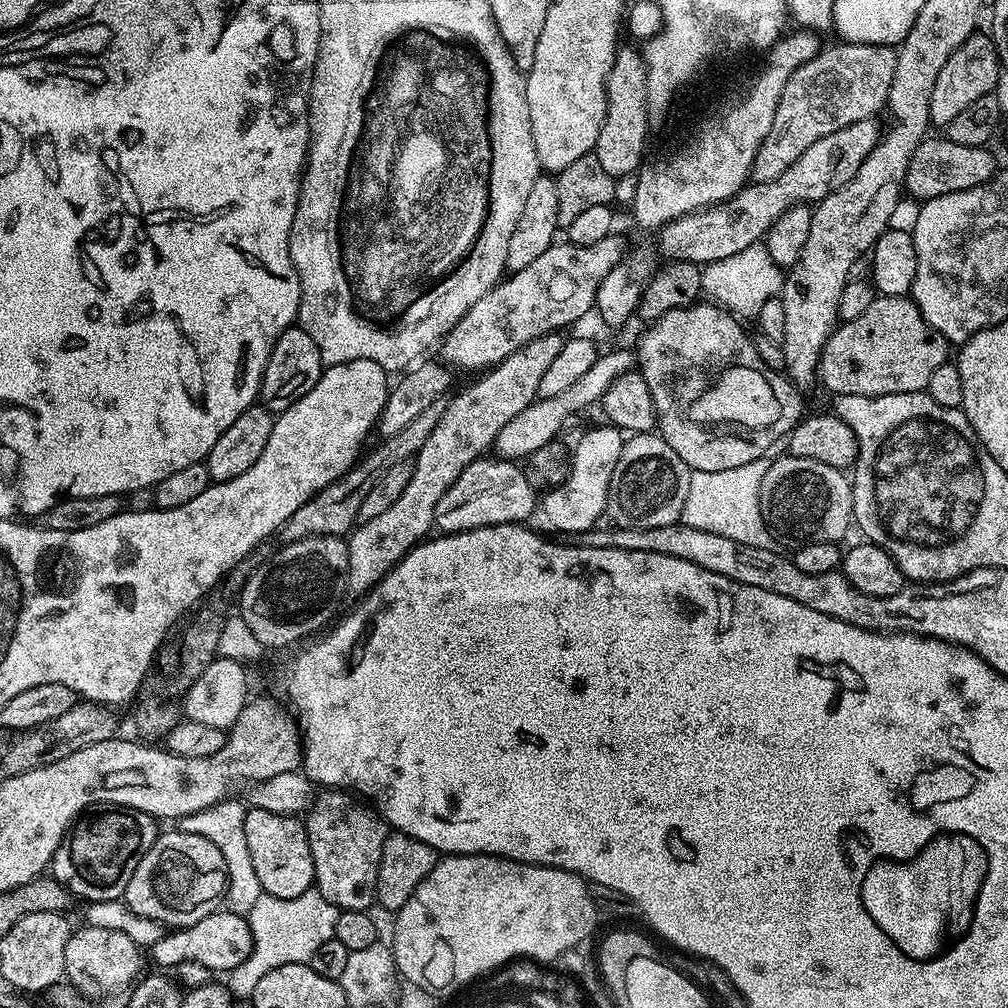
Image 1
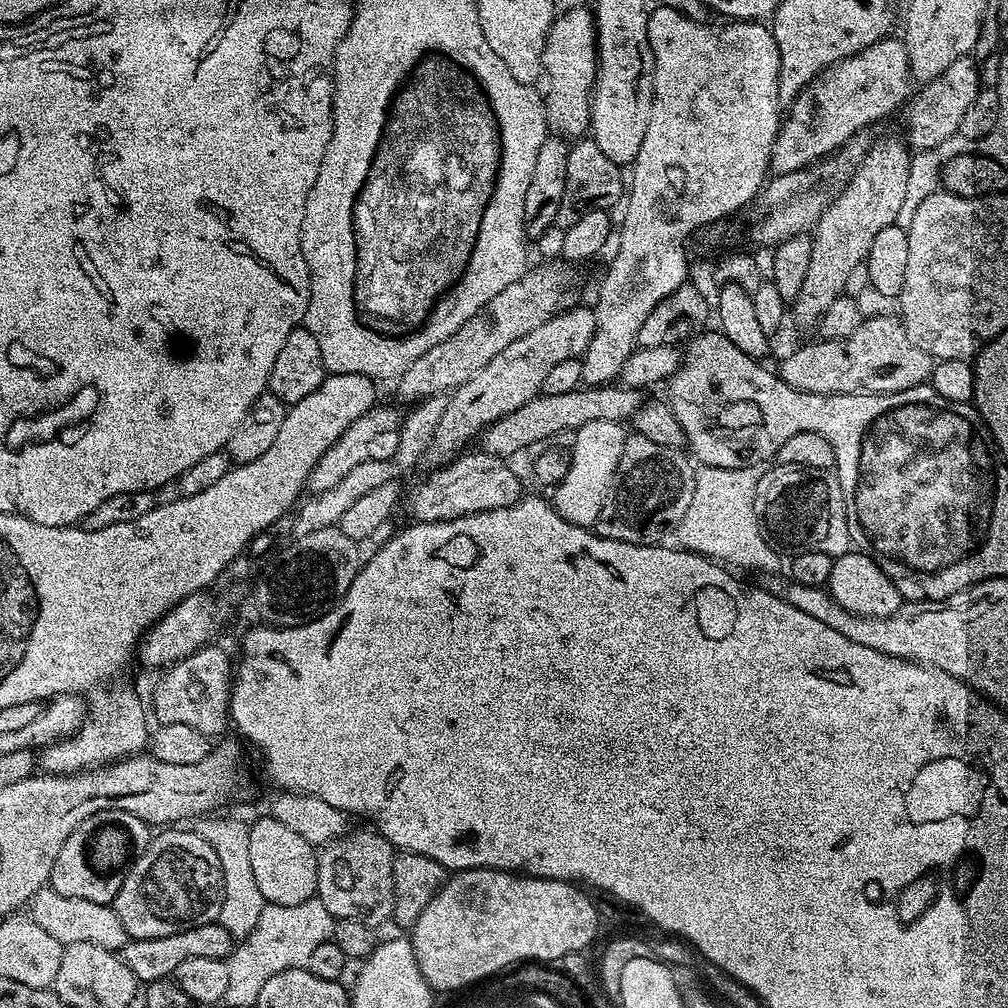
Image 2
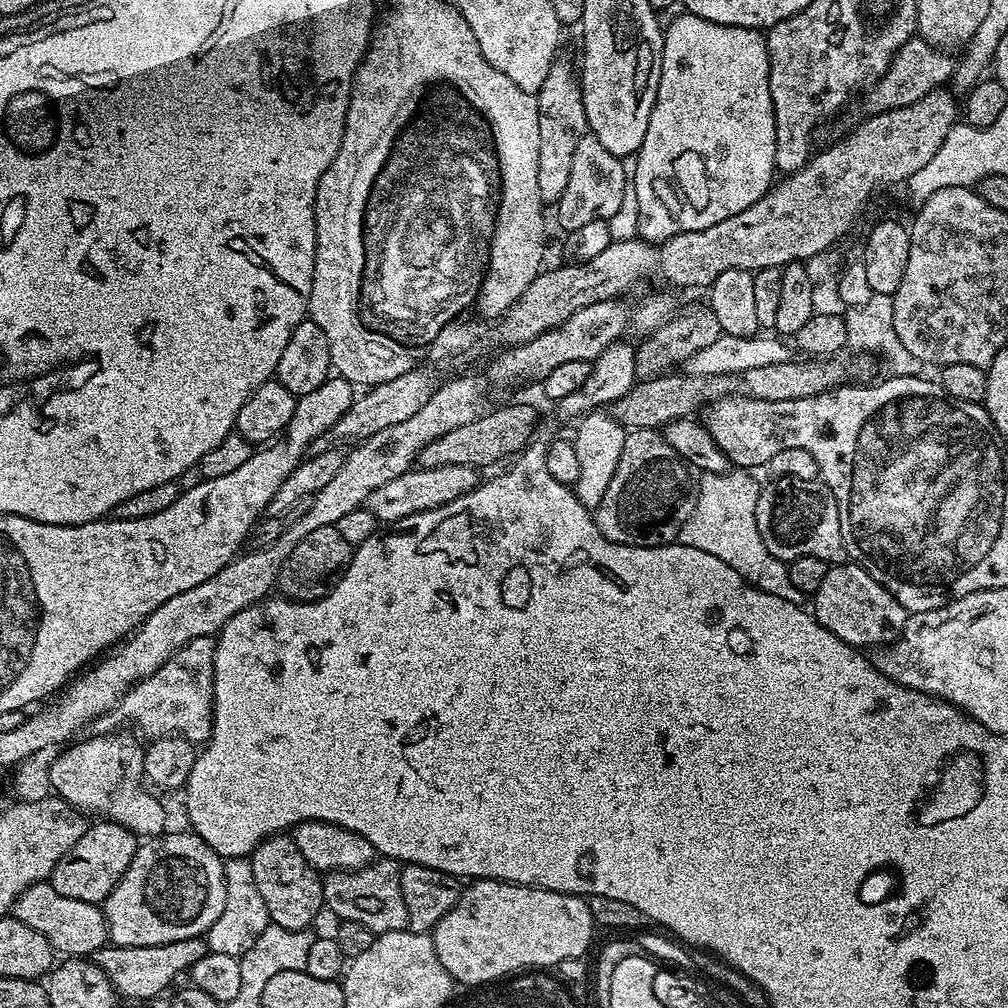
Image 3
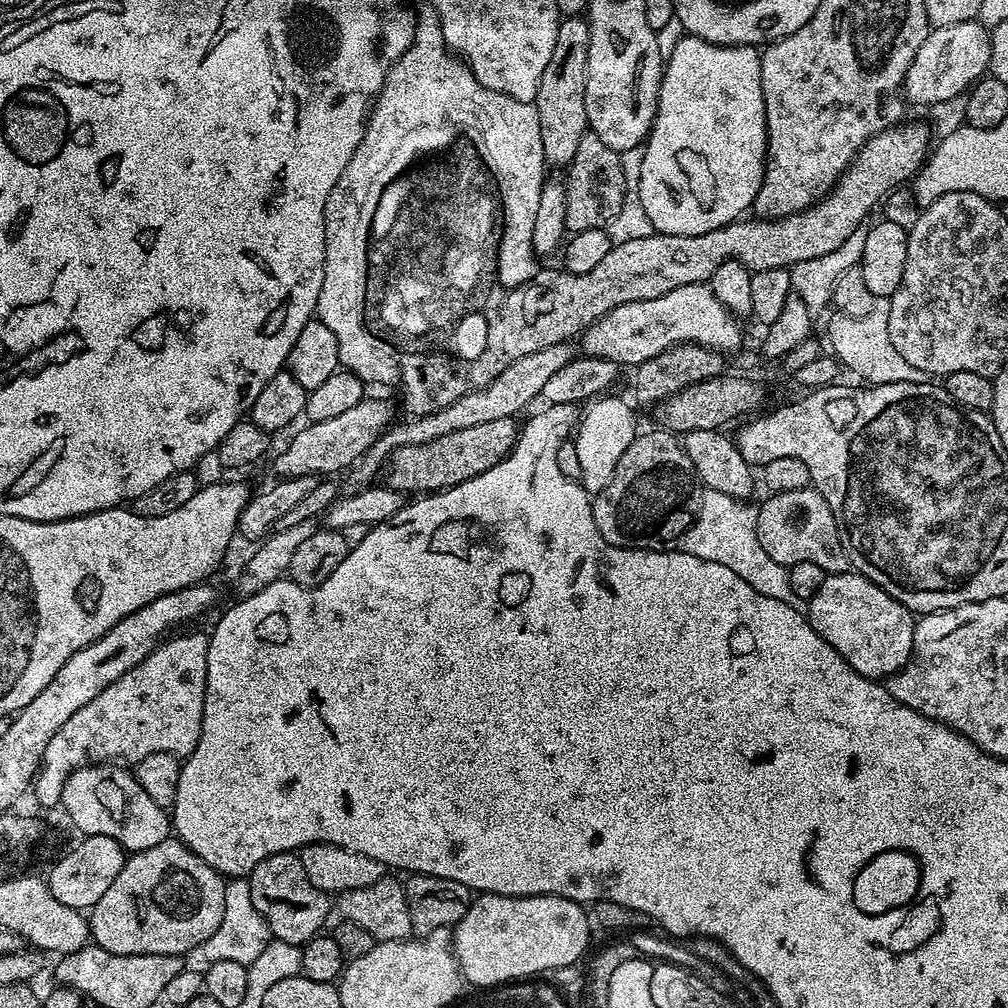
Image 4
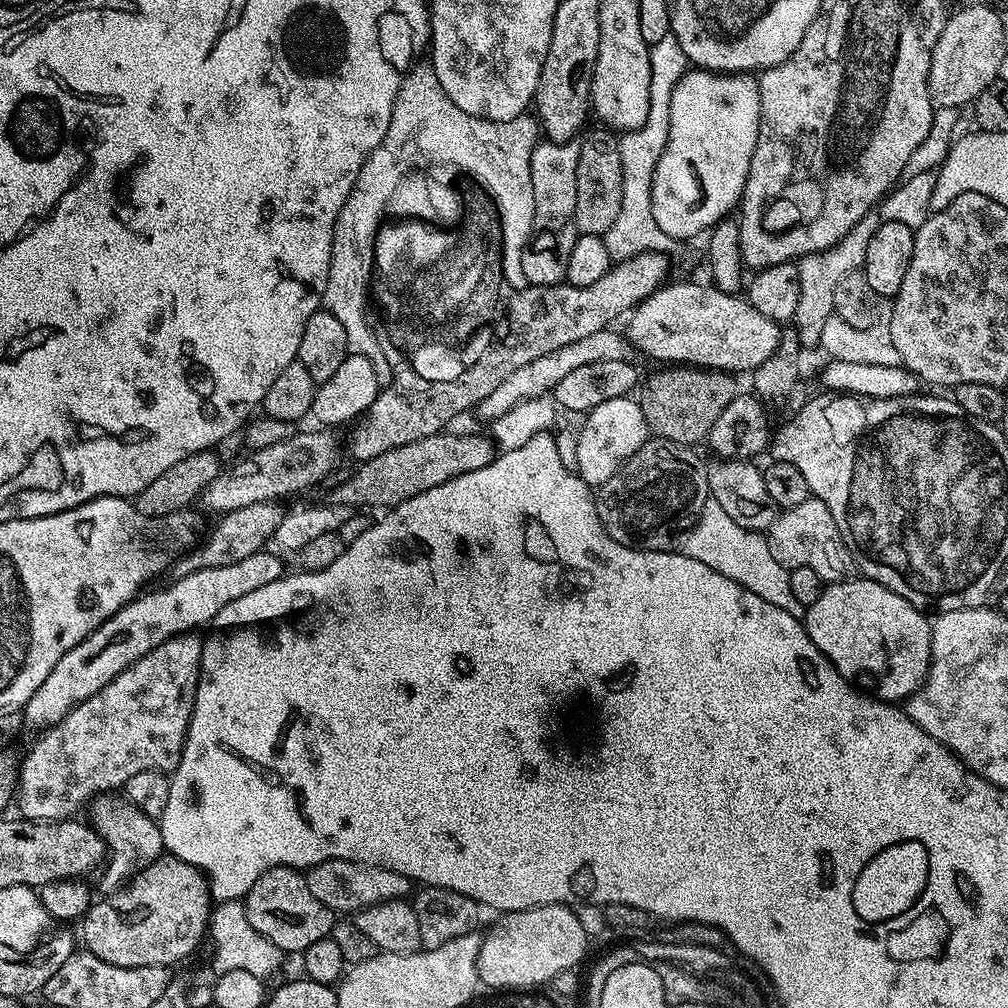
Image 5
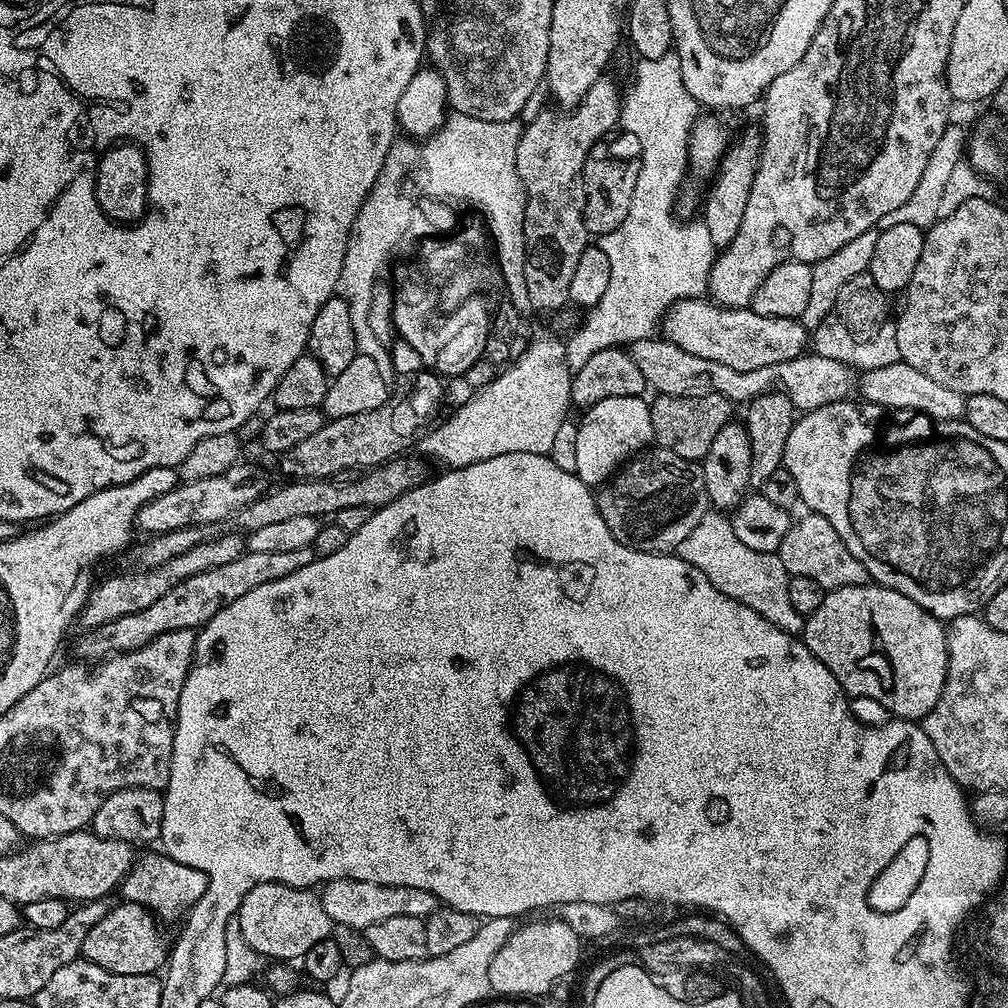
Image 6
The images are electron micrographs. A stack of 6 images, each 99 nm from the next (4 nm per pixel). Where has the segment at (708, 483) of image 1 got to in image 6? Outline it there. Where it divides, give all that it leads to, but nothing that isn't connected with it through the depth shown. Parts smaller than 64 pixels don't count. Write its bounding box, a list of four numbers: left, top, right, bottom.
[678,510,806,633]

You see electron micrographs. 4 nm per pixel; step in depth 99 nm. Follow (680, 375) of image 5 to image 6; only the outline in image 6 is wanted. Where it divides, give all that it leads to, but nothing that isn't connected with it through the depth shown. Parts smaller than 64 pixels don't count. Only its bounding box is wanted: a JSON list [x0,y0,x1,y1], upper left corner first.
[651,392,733,462]

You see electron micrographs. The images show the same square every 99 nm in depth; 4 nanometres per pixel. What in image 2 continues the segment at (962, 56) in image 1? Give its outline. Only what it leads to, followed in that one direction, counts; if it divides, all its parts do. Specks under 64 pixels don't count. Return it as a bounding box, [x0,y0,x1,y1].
[907,55,982,150]

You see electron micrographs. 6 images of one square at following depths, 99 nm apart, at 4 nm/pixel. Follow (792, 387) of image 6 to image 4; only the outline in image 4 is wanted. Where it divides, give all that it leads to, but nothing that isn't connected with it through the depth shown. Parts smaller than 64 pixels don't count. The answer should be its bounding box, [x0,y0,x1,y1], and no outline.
[350,343,574,489]

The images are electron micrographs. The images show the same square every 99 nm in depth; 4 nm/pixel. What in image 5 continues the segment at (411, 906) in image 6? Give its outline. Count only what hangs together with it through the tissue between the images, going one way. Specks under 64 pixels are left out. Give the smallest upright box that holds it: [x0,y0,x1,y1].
[306,860,414,914]

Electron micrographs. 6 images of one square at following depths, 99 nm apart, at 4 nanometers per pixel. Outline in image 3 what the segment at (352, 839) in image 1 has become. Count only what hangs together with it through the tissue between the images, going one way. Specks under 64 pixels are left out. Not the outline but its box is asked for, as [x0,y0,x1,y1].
[322,858,408,934]

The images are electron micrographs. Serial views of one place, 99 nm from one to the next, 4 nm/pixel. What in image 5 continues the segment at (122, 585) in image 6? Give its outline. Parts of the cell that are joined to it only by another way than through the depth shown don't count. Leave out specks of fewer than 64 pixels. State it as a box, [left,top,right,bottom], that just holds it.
[171,500,285,580]

